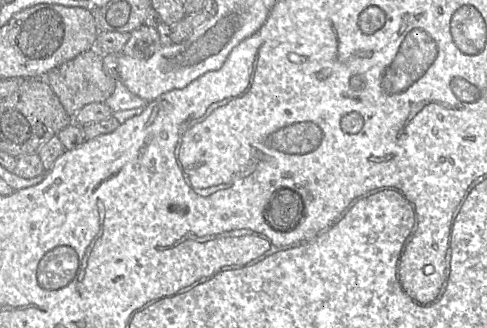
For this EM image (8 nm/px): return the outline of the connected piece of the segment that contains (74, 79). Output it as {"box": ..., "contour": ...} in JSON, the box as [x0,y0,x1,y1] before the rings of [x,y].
{"box":[44,49,116,116],"contour":[[[89,49],[79,54],[57,68],[52,69],[44,76],[66,112],[71,116],[74,116],[77,111],[87,104],[105,102],[113,93],[116,85],[116,80],[104,72],[102,55],[95,49]]]}

